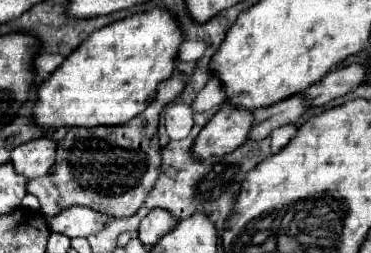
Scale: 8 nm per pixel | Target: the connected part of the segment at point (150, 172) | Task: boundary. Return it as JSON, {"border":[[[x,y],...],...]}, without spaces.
{"border":[[[157,125],[71,129],[57,141],[57,159],[51,171],[39,179],[31,179],[27,193],[39,199],[41,213],[47,219],[73,205],[85,205],[115,219],[135,215],[159,175],[161,161],[157,143]]]}

